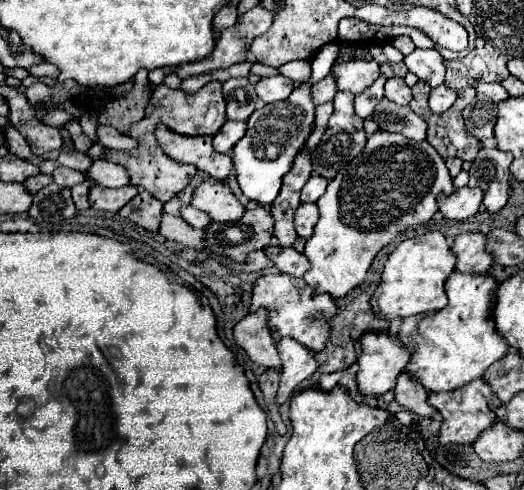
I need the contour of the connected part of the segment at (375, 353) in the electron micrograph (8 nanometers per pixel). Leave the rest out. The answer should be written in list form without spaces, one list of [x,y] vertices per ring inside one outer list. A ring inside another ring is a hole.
[[[368,333],[360,337],[362,357],[358,357],[358,371],[356,371],[356,385],[362,395],[380,397],[386,391],[392,391],[392,385],[396,385],[396,377],[400,375],[400,369],[408,365],[408,353],[404,353],[404,345],[396,341],[396,335],[388,333]]]

